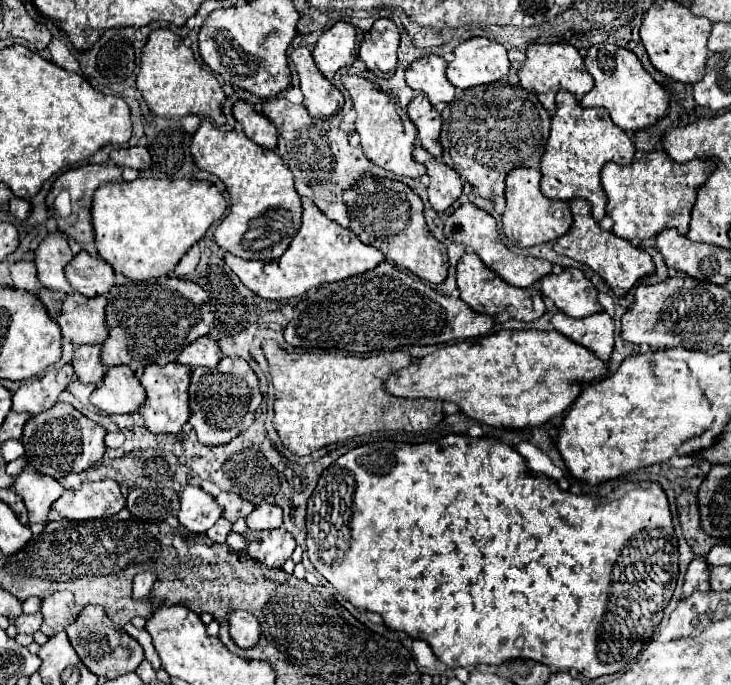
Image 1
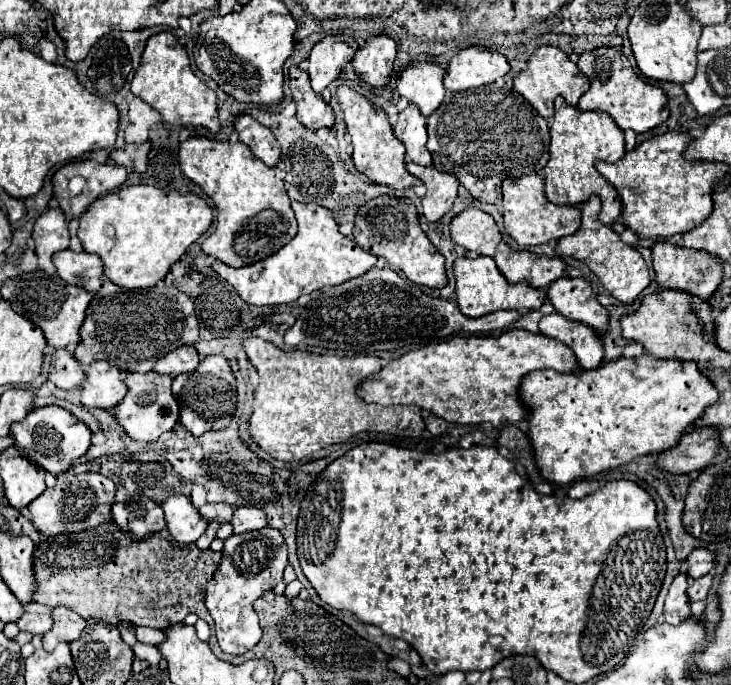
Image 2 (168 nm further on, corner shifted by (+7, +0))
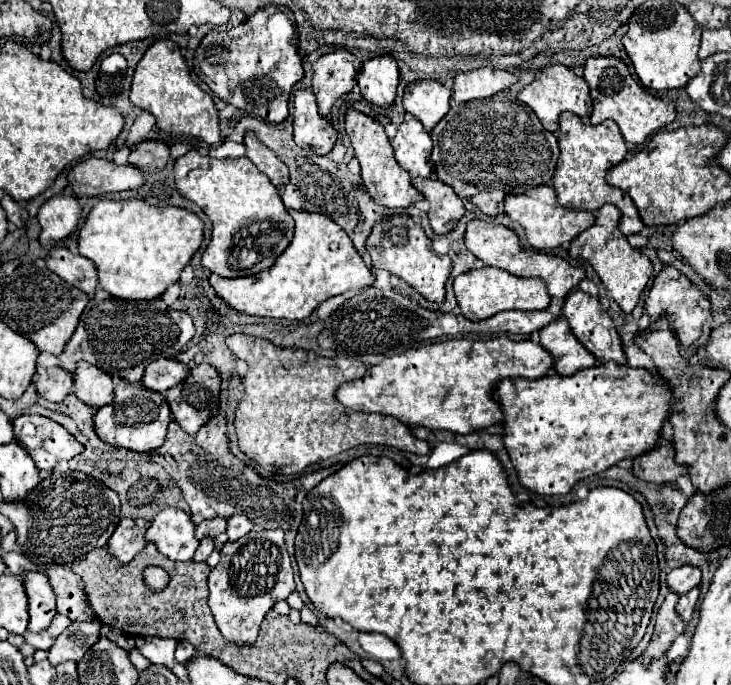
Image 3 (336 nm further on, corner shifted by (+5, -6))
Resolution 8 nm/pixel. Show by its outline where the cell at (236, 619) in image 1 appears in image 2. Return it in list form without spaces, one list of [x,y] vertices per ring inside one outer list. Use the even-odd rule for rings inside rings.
[[[266,526],[262,530],[248,534],[232,534],[224,540],[222,562],[216,576],[206,586],[206,608],[214,618],[218,644],[228,654],[244,654],[262,638],[262,628],[258,626],[258,614],[252,602],[262,596],[262,592],[272,590],[284,574],[288,562],[288,552],[284,538],[278,530]]]

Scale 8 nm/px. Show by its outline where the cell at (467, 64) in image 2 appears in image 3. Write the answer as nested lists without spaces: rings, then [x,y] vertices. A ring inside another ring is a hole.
[[[480,68],[472,72],[462,72],[454,78],[454,88],[452,88],[452,98],[458,104],[478,100],[478,98],[488,98],[494,96],[496,92],[502,92],[510,88],[518,78],[506,70],[496,70],[496,68]]]

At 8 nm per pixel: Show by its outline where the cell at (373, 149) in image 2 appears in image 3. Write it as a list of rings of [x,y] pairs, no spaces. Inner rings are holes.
[[[348,110],[346,134],[350,136],[354,156],[358,158],[358,162],[362,166],[364,186],[366,186],[368,194],[372,196],[372,200],[376,200],[376,204],[394,210],[394,208],[408,208],[416,200],[422,200],[422,194],[410,182],[410,174],[398,166],[398,162],[394,158],[394,150],[386,138],[384,128],[374,118],[370,118],[362,112],[356,112],[356,110]]]

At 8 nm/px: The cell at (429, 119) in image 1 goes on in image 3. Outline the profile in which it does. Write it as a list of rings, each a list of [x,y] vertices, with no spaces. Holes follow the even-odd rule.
[[[410,118],[398,126],[392,146],[398,164],[412,176],[428,178],[432,174],[432,162],[430,162],[432,140],[416,118]]]

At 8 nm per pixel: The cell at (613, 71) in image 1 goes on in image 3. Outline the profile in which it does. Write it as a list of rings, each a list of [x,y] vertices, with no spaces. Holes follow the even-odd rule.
[[[604,56],[604,58],[586,60],[584,78],[590,86],[590,98],[594,106],[590,122],[600,124],[608,118],[614,120],[620,126],[624,140],[630,144],[642,144],[648,138],[648,134],[664,128],[676,118],[676,106],[662,102],[660,98],[652,96],[646,88],[642,88],[630,74],[628,66],[618,58]]]

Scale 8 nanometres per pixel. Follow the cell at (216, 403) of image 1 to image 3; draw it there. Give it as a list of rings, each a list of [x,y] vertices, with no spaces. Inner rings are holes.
[[[198,364],[190,376],[166,392],[174,420],[188,432],[196,434],[218,410],[220,376],[210,364]]]

